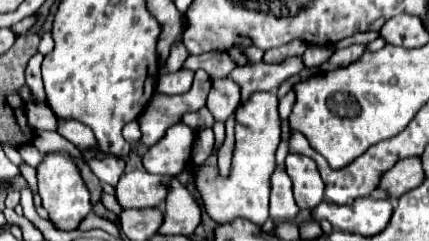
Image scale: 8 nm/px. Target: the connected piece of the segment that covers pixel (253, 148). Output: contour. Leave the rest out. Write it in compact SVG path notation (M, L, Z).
M254 93L246 105L236 111L236 145L232 153L232 165L228 179L220 177L218 165L194 165L178 175L182 185L194 177L194 187L200 193L206 213L216 221L224 223L234 217L244 217L256 225L268 219L268 195L270 195L270 175L274 171L274 153L282 141L278 99L274 93Z

